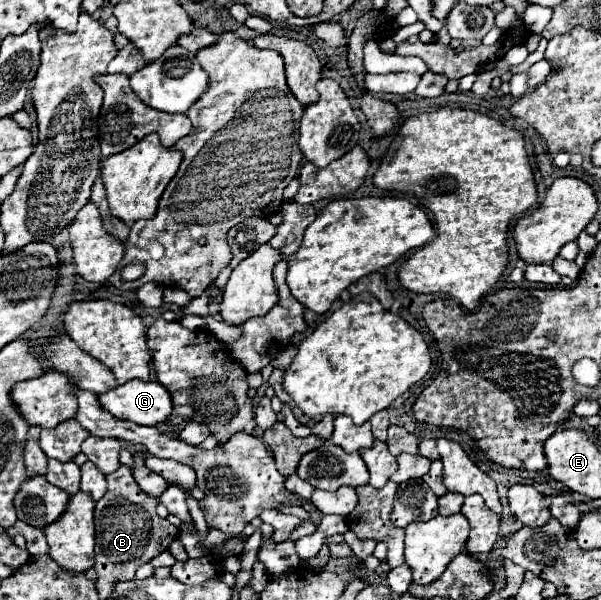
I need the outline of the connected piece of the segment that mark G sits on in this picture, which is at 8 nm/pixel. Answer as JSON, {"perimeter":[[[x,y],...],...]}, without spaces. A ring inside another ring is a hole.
{"perimeter":[[[131,379],[99,395],[99,403],[117,419],[153,427],[167,423],[173,411],[171,395],[161,383],[139,379]]]}

